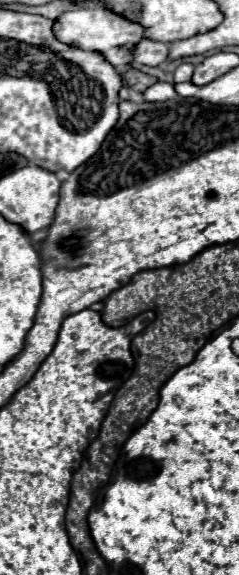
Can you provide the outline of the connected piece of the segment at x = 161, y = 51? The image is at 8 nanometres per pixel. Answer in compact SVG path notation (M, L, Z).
M142 40L134 50L134 62L146 64L146 66L160 66L168 60L170 46L164 42L154 40Z

